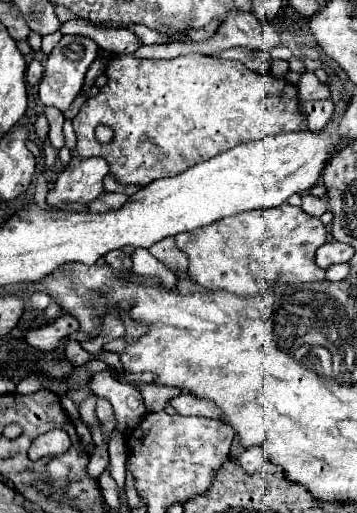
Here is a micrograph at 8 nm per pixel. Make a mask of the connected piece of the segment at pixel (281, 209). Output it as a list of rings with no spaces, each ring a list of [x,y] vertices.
[[[283,202],[277,208],[241,212],[209,226],[177,236],[177,246],[189,258],[189,276],[209,288],[227,290],[241,298],[269,292],[277,284],[323,282],[325,272],[315,264],[315,250],[327,240],[325,224],[297,206]]]

